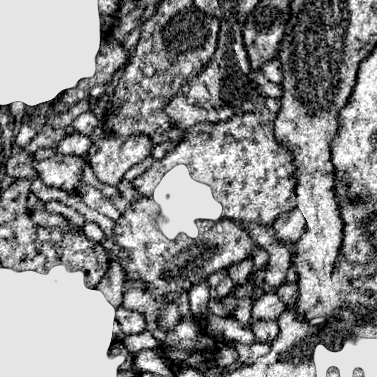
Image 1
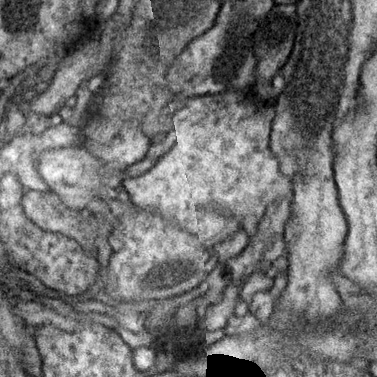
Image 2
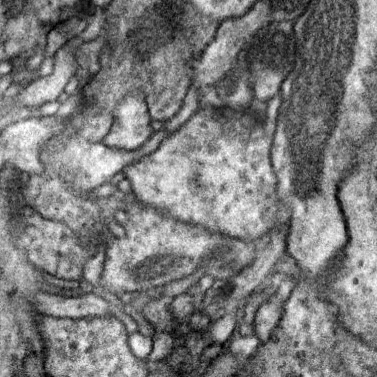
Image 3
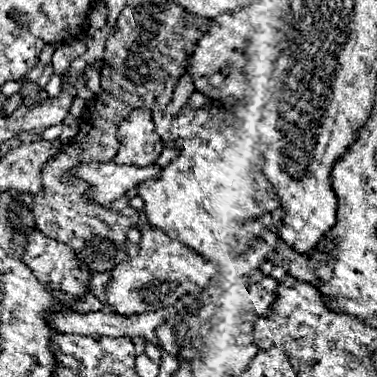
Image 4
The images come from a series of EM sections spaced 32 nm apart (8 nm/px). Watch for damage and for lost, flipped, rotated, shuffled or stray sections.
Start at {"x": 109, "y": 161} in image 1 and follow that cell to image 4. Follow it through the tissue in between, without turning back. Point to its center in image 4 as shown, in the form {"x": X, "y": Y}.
{"x": 141, "y": 143}

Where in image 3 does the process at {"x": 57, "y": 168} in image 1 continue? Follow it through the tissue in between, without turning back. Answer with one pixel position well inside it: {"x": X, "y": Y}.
{"x": 86, "y": 165}

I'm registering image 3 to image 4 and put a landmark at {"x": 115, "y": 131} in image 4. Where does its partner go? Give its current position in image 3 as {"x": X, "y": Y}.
{"x": 107, "y": 111}

